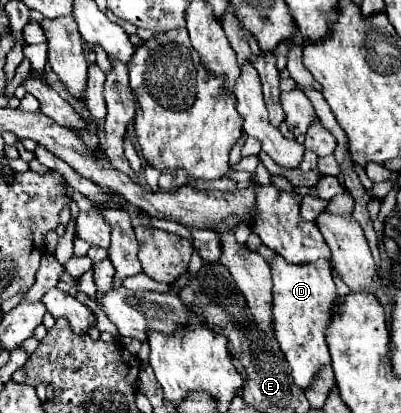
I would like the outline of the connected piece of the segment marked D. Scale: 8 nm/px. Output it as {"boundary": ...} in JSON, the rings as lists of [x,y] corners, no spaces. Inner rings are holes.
{"boundary":[[[281,256],[271,262],[273,274],[273,324],[275,338],[291,366],[295,384],[307,390],[323,366],[329,364],[327,330],[335,302],[339,300],[337,286],[331,276],[331,264],[317,260],[315,264],[289,264]]]}

